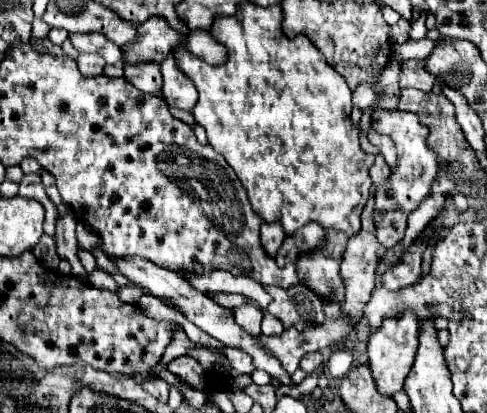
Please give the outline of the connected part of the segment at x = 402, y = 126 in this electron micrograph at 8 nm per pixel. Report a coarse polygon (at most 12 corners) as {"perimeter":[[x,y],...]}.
{"perimeter":[[376,108],[370,128],[394,140],[398,170],[376,188],[376,236],[404,238],[438,172],[416,114]]}

